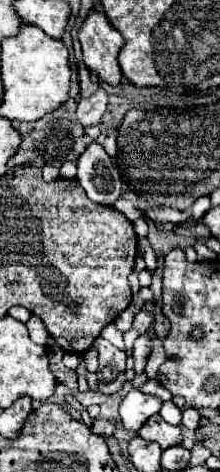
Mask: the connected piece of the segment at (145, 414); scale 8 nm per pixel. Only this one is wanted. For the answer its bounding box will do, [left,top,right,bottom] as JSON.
[120,389,162,433]

